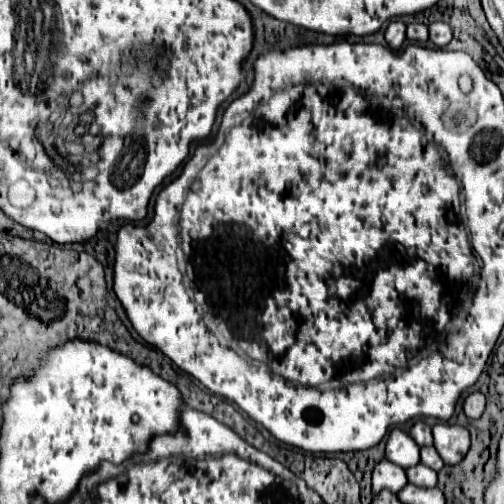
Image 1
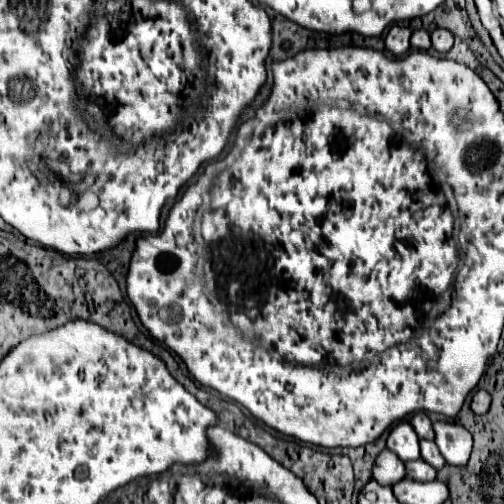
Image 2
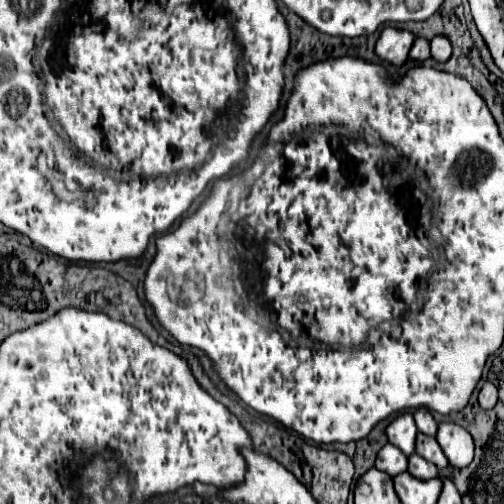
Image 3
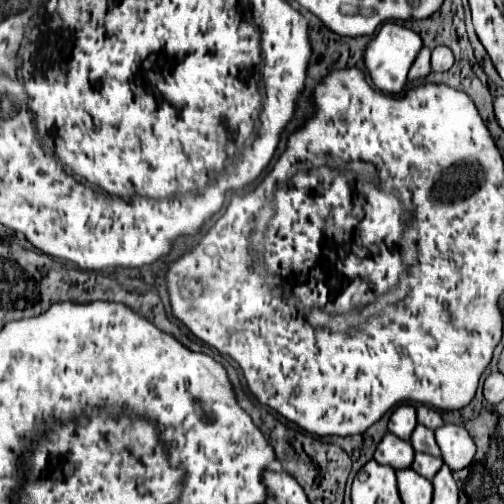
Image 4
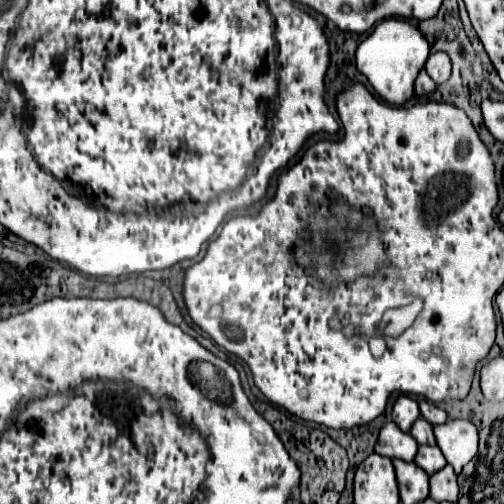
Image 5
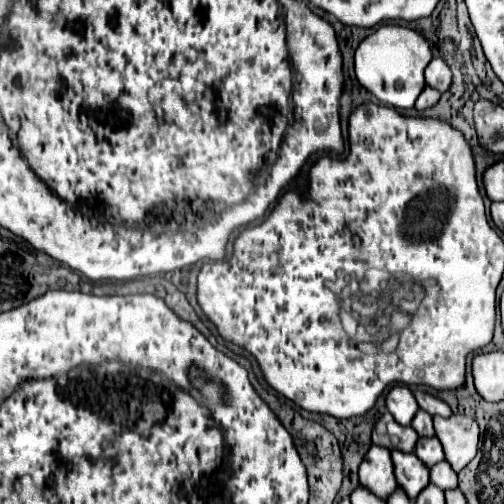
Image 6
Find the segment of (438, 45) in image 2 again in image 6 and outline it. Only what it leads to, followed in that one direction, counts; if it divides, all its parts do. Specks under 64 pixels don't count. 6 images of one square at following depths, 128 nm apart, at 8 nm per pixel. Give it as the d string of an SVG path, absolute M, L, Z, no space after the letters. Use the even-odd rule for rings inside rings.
M434 58L424 70L424 78L430 88L436 88L438 92L446 92L452 82L452 72L444 60Z

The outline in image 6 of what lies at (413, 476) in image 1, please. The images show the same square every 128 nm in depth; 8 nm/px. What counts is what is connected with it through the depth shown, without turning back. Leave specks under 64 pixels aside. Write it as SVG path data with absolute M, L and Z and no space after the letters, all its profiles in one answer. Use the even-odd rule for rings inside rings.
M422 436L422 438L418 438L418 444L416 444L414 454L416 454L420 460L424 460L424 464L426 464L428 468L434 466L436 462L444 460L442 444L440 444L440 440L438 440L436 436L432 436L432 438Z

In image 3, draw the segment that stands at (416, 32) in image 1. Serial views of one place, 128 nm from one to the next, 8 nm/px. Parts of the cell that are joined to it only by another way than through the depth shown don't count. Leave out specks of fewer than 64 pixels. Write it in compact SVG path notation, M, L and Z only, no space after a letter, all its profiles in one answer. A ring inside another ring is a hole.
M416 38L414 46L412 46L412 50L410 50L410 60L414 60L414 62L424 62L424 60L428 60L428 58L430 58L430 44L428 44L428 40Z

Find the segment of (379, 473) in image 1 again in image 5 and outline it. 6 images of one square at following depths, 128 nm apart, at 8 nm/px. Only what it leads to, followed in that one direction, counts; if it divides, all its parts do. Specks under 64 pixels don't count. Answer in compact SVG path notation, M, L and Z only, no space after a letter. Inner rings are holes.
M386 422L382 426L378 434L378 442L376 442L376 452L380 456L414 460L416 450L418 450L416 440L408 432L402 432L400 428L396 428L394 422Z

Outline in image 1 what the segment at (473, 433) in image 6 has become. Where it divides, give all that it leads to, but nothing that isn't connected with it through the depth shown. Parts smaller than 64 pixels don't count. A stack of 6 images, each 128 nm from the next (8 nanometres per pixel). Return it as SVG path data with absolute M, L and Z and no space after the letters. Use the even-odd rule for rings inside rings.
M436 424L432 426L434 434L434 448L442 456L446 464L458 464L468 448L470 448L470 434L464 426L452 426L452 424Z

